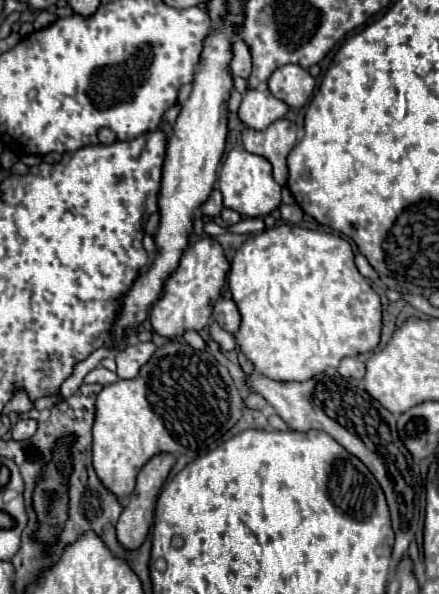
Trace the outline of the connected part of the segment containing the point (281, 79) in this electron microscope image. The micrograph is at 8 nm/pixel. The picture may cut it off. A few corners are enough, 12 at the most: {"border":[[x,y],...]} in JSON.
{"border":[[301,66],[277,68],[267,86],[287,106],[301,108],[315,80]]}

